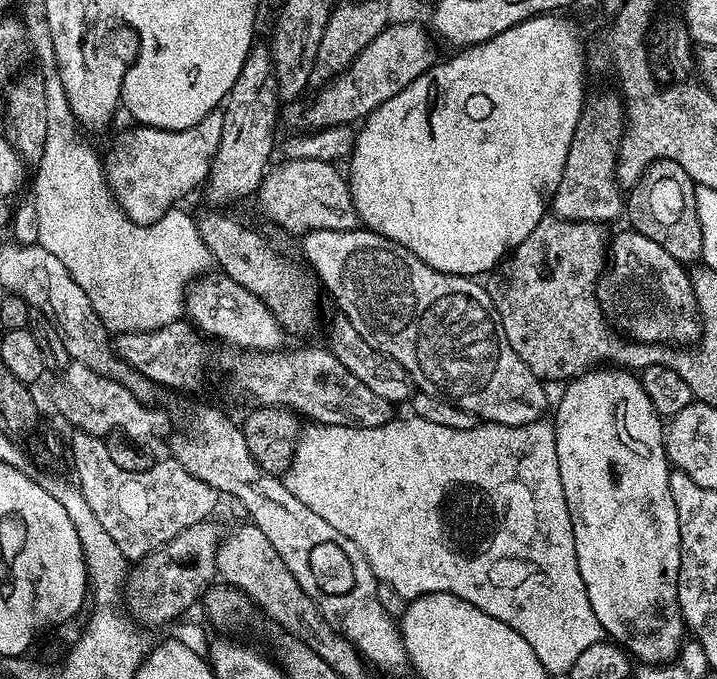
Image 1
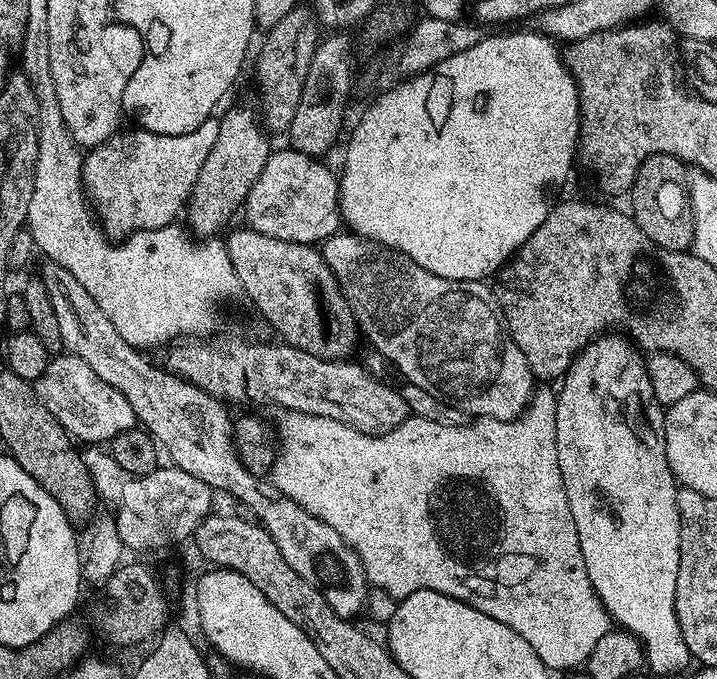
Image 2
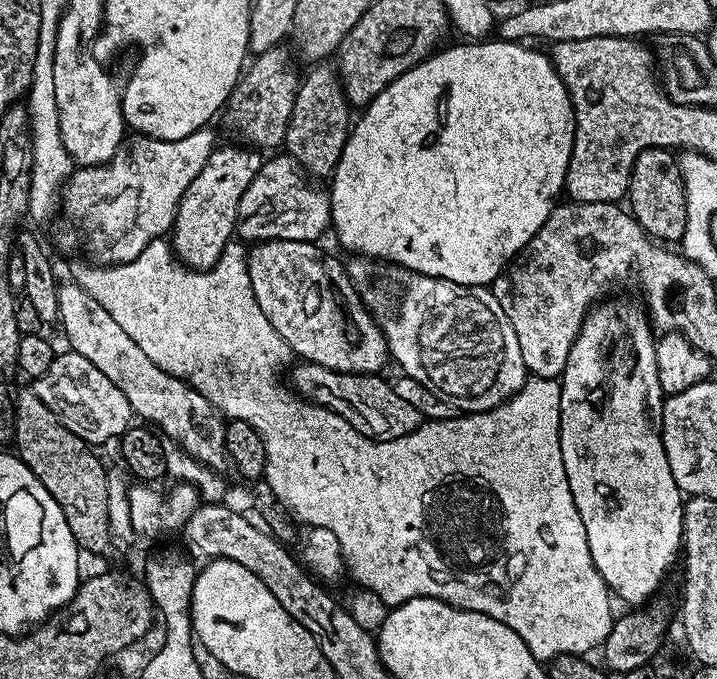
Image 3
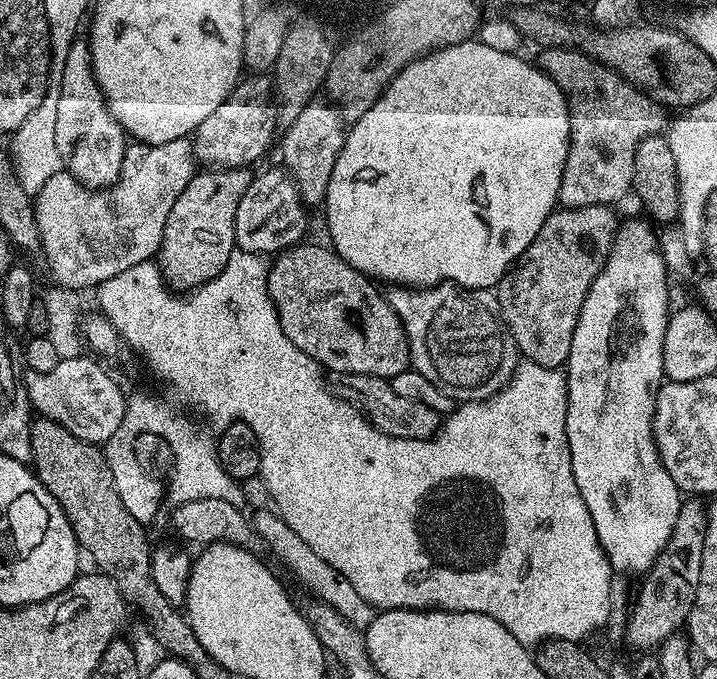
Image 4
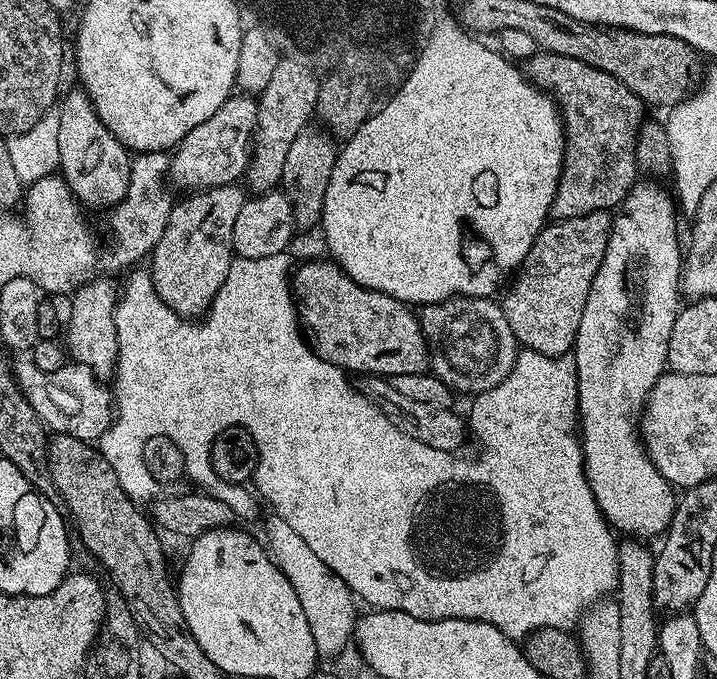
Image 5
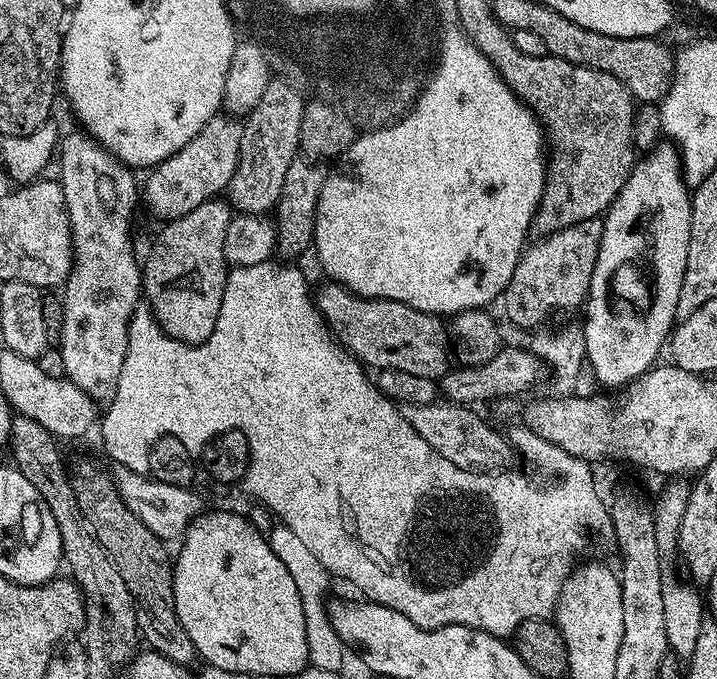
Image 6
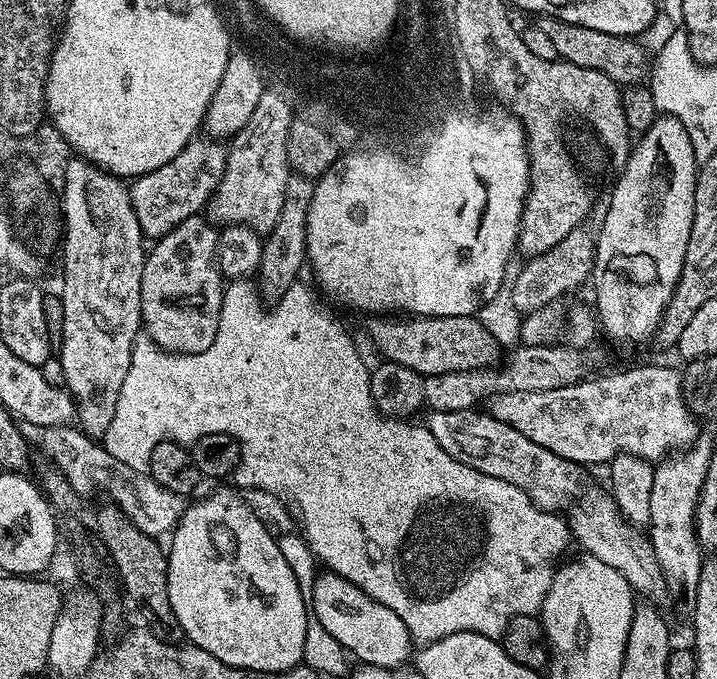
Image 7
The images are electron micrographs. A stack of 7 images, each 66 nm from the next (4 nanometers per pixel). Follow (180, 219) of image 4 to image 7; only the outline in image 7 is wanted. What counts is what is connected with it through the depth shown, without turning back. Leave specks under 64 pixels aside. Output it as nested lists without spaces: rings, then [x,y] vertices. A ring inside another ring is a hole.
[[[203,215],[186,218],[174,230],[159,237],[156,244],[144,257],[142,270],[142,302],[140,303],[140,322],[143,331],[155,342],[157,348],[167,352],[182,354],[202,354],[218,334],[218,322],[222,314],[222,298],[226,287],[225,277],[220,275],[216,262],[217,225]]]

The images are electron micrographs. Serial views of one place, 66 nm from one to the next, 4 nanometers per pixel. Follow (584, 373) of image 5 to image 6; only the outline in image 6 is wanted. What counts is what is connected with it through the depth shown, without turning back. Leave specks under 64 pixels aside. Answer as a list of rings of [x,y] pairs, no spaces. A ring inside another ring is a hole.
[[[655,144],[637,159],[603,221],[598,262],[583,309],[585,361],[598,383],[620,390],[661,359],[660,351],[665,351],[678,320],[678,294],[690,250],[692,197],[675,144]]]

